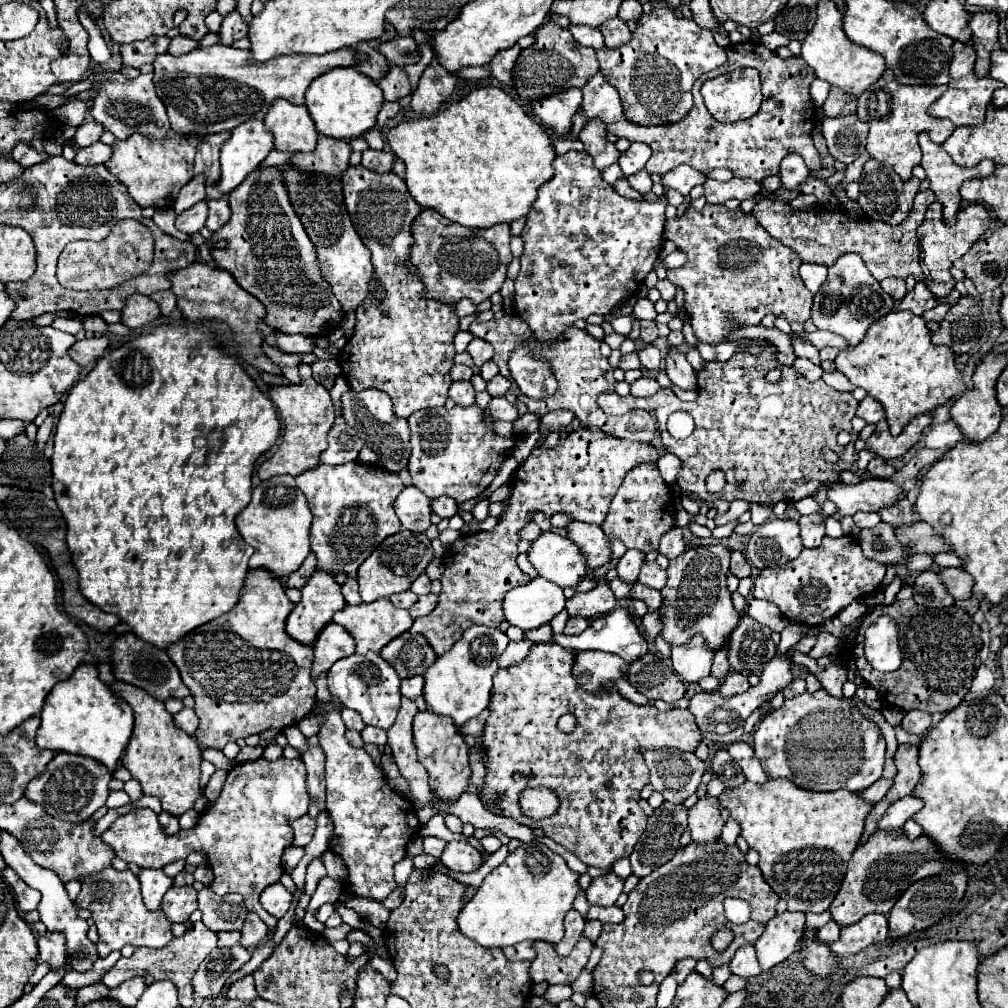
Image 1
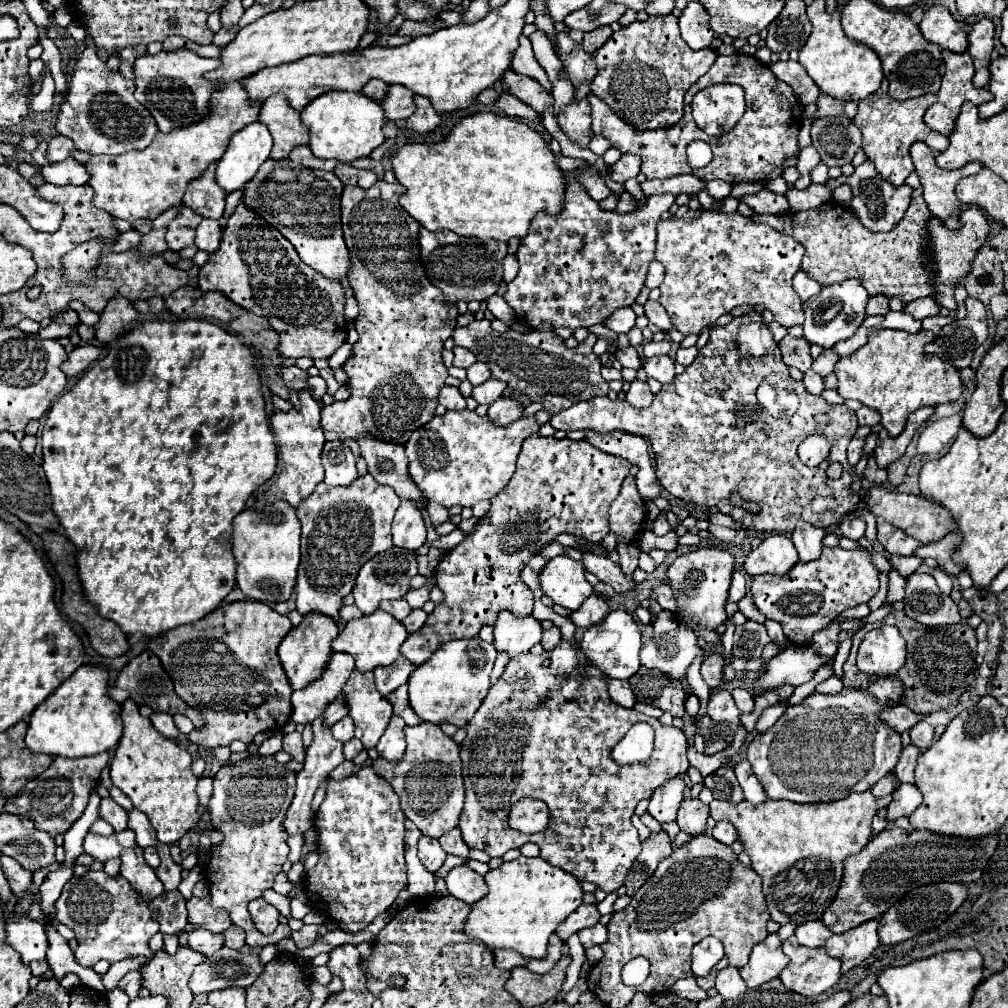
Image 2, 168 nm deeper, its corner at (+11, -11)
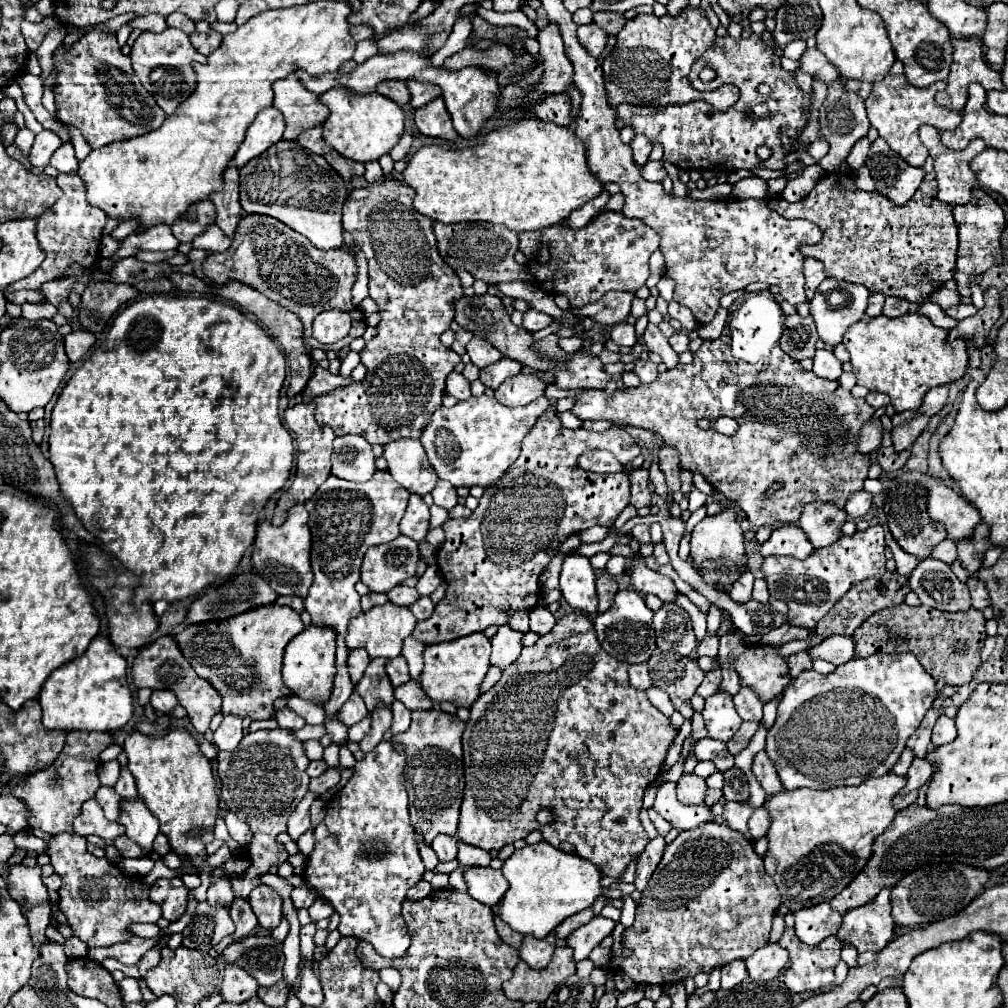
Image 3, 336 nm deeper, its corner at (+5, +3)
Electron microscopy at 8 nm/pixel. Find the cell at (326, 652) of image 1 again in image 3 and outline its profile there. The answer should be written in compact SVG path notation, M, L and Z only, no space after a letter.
M351 650L349 652L349 674L351 674L353 684L357 684L363 678L369 662L371 662L371 658L365 650Z

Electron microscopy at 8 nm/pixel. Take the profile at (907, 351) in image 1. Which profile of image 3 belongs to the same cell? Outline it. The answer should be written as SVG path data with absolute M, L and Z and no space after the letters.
M917 312L897 318L863 318L845 332L843 344L851 354L857 384L889 394L897 412L917 410L931 388L959 380L969 364L967 342L963 338L949 342L947 330L933 326L927 316Z

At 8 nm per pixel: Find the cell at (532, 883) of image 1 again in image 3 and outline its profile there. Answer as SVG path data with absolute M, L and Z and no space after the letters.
M547 842L535 846L525 846L515 850L509 860L503 864L503 876L509 882L509 890L501 900L501 918L517 930L519 934L533 934L535 938L545 938L559 926L565 918L589 908L601 894L601 870L593 862L553 848Z

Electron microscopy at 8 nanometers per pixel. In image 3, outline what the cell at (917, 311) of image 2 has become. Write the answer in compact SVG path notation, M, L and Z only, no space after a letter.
M949 280L947 284L941 286L941 290L937 290L937 294L931 298L935 304L939 304L943 310L951 308L951 306L957 306L961 302L961 296L957 292L957 286L953 280Z

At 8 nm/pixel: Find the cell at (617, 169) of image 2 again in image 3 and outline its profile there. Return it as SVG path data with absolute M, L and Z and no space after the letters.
M637 134L635 140L631 142L631 150L633 150L633 160L635 160L635 164L643 166L643 164L647 162L647 158L649 158L651 148L653 148L653 144L649 142L649 138Z

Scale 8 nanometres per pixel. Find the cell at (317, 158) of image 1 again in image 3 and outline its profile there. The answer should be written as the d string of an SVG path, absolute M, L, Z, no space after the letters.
M315 126L315 128L311 128L311 130L305 130L305 132L299 134L297 142L299 142L303 148L307 148L309 152L313 152L313 154L327 154L327 152L331 152L333 148L331 148L329 144L325 144L321 132L323 132L321 126Z

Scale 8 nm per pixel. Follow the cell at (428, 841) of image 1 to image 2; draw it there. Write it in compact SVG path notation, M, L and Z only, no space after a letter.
M421 834L417 848L419 848L419 860L421 860L421 864L423 864L429 872L437 872L437 870L443 866L447 852L441 848L439 840Z

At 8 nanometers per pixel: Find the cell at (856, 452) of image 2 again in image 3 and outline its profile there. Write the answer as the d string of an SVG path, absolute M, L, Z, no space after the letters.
M869 420L865 426L863 426L863 432L861 432L861 452L863 454L871 454L879 448L881 444L881 438L883 438L883 426L879 420Z

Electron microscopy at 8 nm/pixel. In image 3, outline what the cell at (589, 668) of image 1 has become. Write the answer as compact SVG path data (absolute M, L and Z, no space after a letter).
M633 664L629 668L629 676L631 676L631 686L635 686L637 690L647 690L649 686L653 686L647 664Z

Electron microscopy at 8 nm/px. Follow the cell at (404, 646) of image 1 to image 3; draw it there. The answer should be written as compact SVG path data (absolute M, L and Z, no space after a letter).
M397 656L387 662L387 674L393 686L401 686L409 682L409 670L407 670L407 660L403 656Z

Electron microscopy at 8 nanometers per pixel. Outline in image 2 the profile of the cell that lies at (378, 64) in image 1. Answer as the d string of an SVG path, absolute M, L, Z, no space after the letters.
M371 78L363 90L361 90L365 96L369 96L371 100L383 100L385 92L387 92L387 84L383 80L377 80L377 78Z

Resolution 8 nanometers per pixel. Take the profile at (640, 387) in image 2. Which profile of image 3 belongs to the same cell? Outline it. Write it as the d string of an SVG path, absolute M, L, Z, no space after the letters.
M635 360L635 370L633 370L637 376L639 376L639 380L643 382L643 384L649 384L649 382L653 382L655 378L657 378L657 364L653 364L651 360Z

